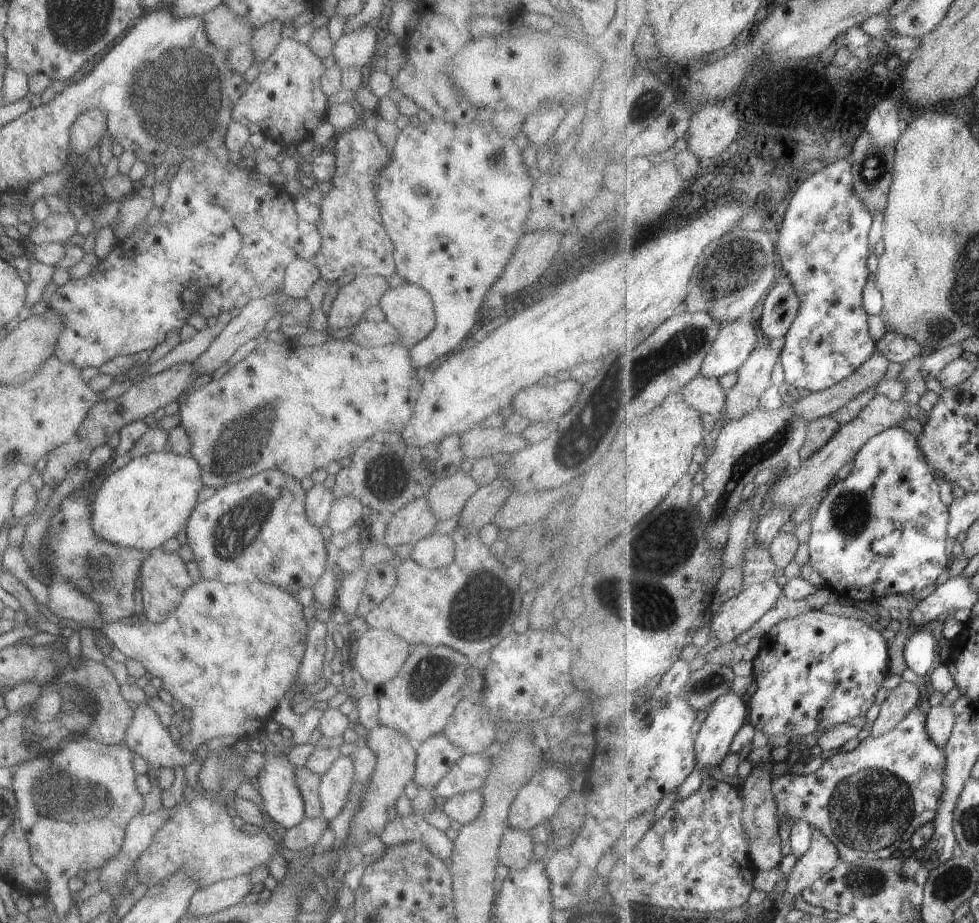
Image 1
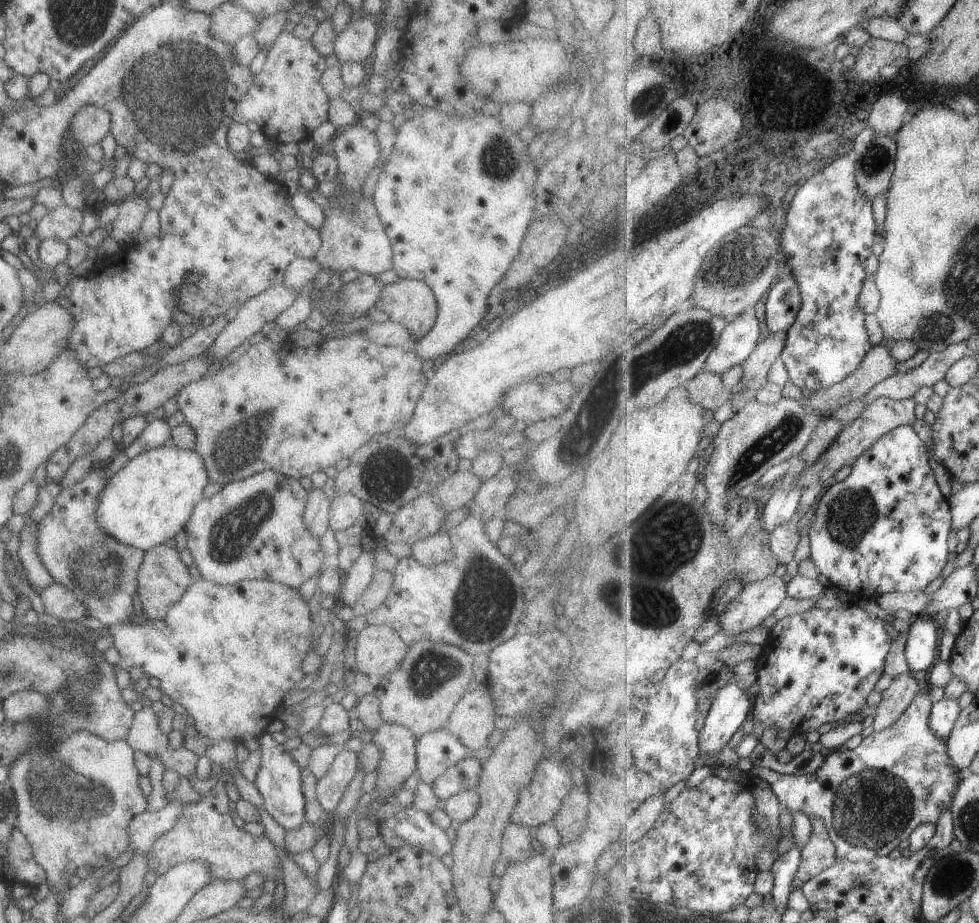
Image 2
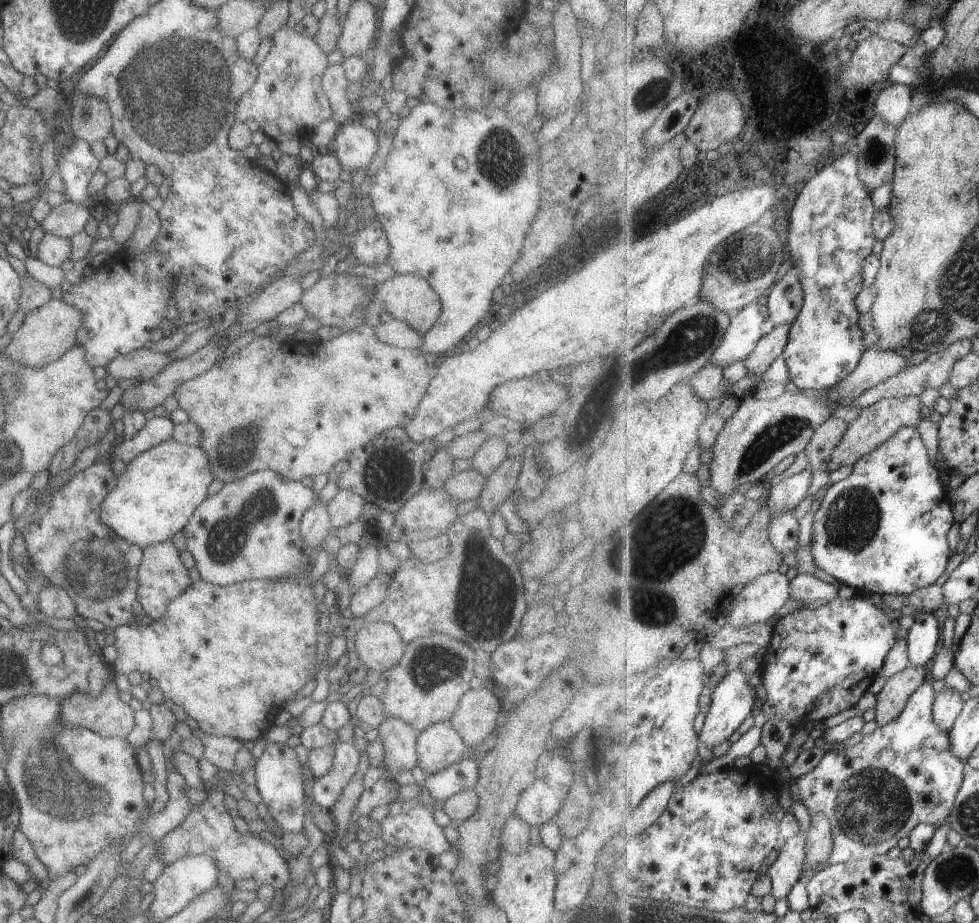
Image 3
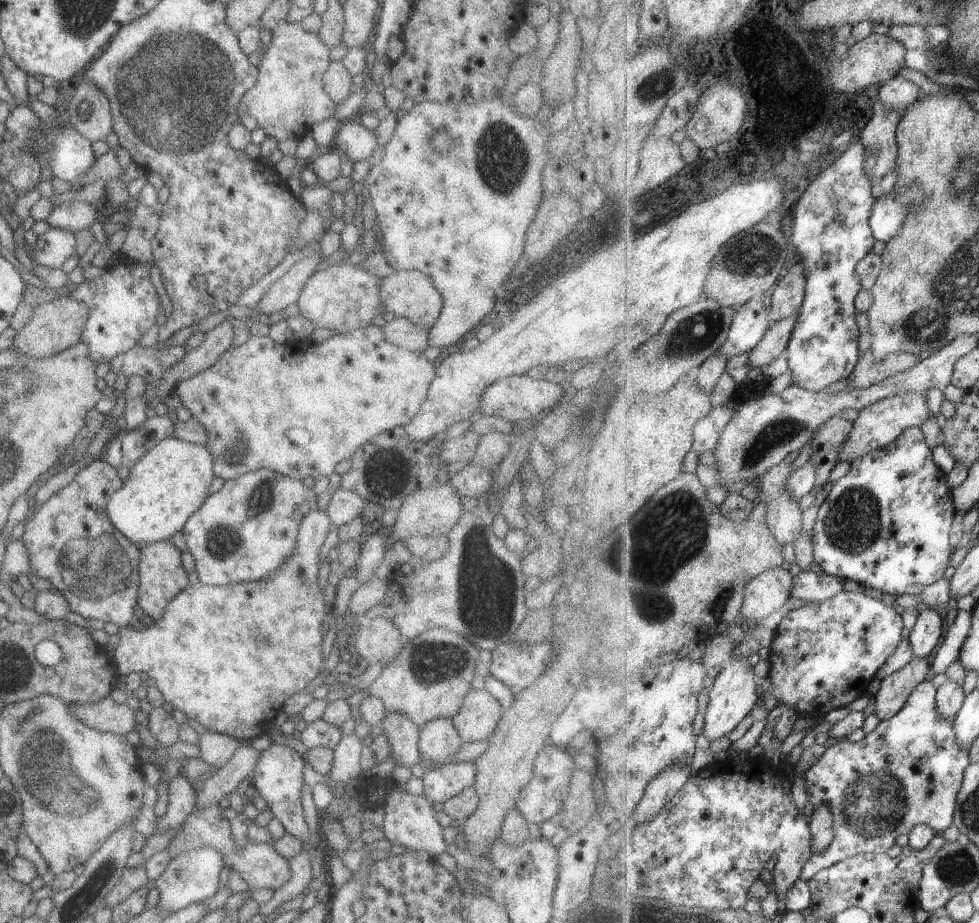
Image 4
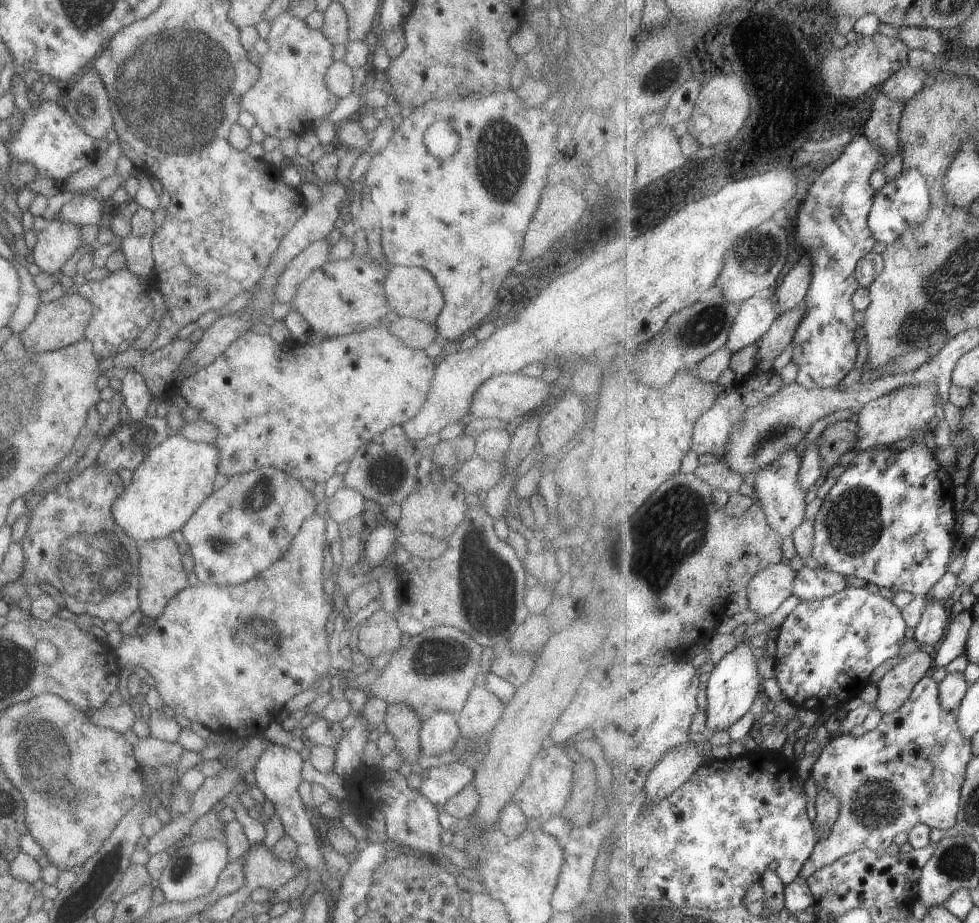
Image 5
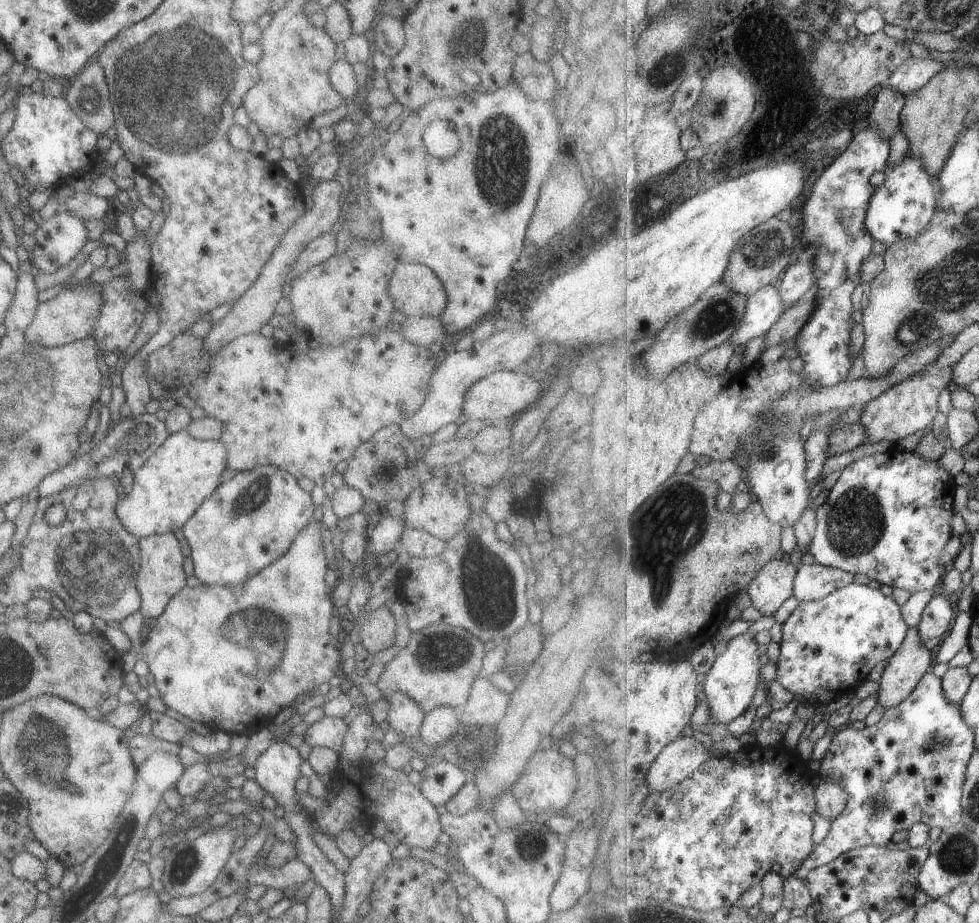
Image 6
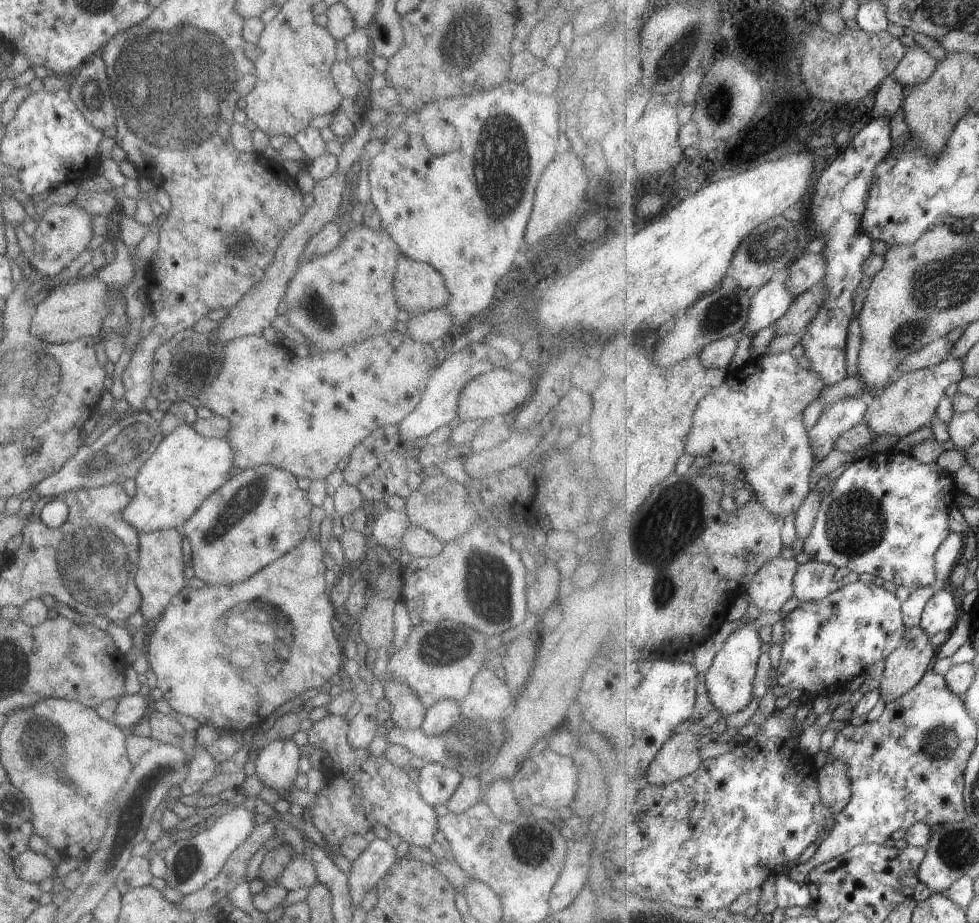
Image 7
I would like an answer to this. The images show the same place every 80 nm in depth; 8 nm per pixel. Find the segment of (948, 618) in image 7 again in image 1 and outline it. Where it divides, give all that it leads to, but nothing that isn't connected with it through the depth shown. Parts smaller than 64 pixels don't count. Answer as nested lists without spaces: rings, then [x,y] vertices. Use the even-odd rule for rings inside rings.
[[[929,627],[923,629],[917,629],[914,631],[913,636],[906,642],[904,650],[904,657],[906,664],[913,672],[916,672],[921,678],[931,674],[941,663],[939,662],[939,649],[937,645],[940,645],[940,638],[933,638],[933,633],[937,631],[936,628]]]

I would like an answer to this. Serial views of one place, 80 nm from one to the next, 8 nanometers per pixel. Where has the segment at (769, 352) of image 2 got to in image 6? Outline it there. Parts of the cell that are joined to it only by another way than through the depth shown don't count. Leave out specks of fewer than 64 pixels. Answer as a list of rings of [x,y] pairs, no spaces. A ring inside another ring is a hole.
[[[815,285],[797,304],[789,307],[779,318],[779,321],[769,330],[767,334],[767,347],[775,346],[779,342],[797,338],[801,330],[811,320],[815,306],[819,287]]]

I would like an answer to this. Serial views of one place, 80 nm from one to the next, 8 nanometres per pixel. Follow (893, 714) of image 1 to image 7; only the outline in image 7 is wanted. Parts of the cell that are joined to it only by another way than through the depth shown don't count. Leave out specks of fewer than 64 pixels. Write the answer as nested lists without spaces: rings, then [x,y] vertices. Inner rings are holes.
[[[907,627],[901,646],[887,658],[879,687],[881,699],[893,703],[914,690],[933,668],[937,650],[931,644],[931,635],[923,627]]]

